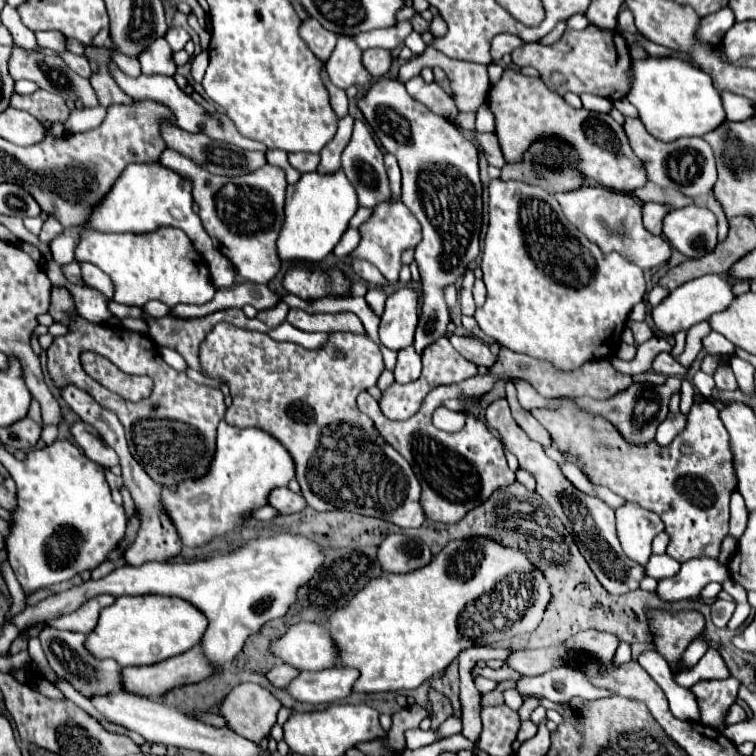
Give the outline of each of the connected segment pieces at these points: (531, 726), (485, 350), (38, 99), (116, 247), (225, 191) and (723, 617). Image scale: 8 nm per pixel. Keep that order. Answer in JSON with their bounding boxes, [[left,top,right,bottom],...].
[[517,719,537,743],[449,335,497,367],[11,91,69,121],[77,227,213,307],[159,149,287,285],[711,601,735,627]]

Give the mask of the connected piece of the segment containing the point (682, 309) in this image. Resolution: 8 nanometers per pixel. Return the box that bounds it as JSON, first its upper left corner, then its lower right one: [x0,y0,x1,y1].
[651,275,735,335]

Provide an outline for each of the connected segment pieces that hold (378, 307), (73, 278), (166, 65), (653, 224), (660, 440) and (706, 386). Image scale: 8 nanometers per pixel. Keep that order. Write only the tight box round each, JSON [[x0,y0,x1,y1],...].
[[365,286,387,315],[63,263,83,285],[137,37,175,75],[643,203,671,235],[655,413,685,447],[692,370,718,405]]

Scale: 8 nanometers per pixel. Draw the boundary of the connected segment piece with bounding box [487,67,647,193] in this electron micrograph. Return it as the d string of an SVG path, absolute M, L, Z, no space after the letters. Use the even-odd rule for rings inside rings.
M507 67L497 83L487 93L491 113L495 117L495 135L499 139L505 163L521 161L525 149L533 141L559 139L577 151L575 169L585 179L593 179L597 185L631 193L647 183L645 169L637 155L629 149L629 141L619 123L605 113L593 113L587 109L573 109L559 93L549 93L541 79L521 75L519 69ZM547 91L547 93L545 93Z

